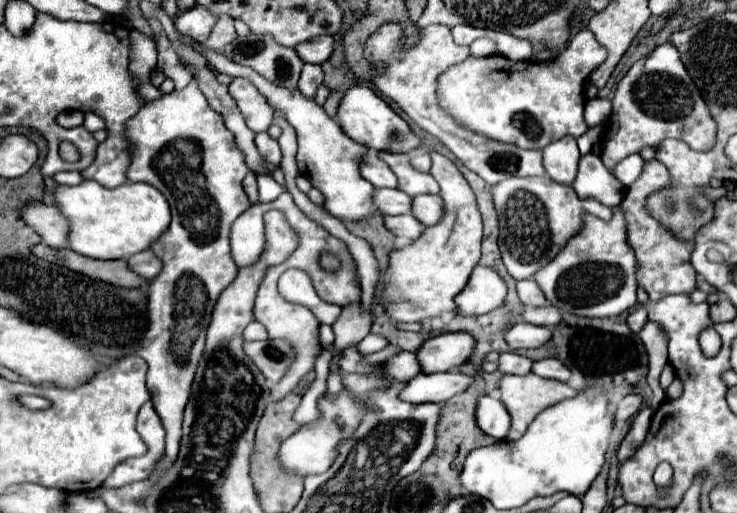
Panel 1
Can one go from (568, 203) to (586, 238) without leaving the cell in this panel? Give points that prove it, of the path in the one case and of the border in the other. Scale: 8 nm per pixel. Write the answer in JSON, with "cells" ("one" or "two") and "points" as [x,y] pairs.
{"cells":"two","points":[[553,260],[562,251],[562,248],[567,246],[569,239],[572,239],[581,231],[586,214],[594,215],[603,221],[608,221],[615,211]]}

